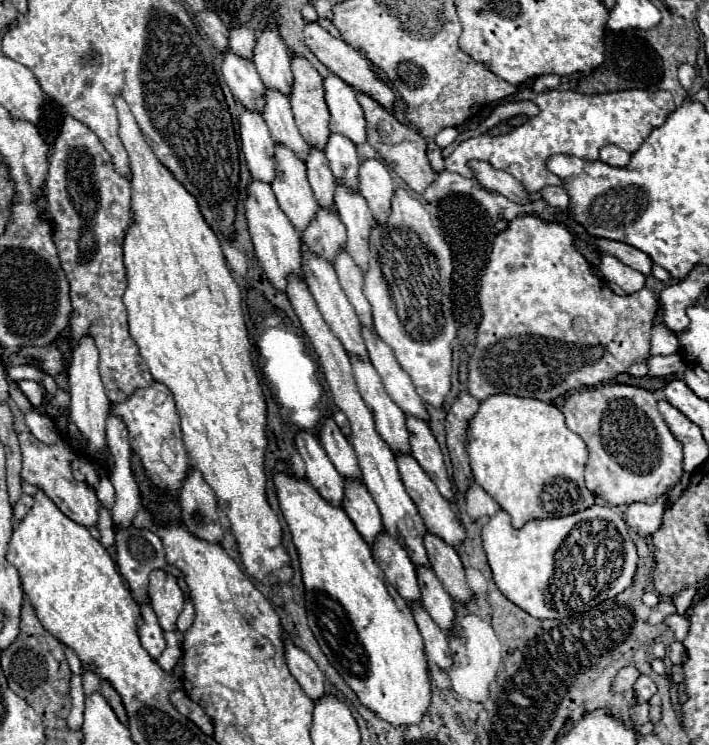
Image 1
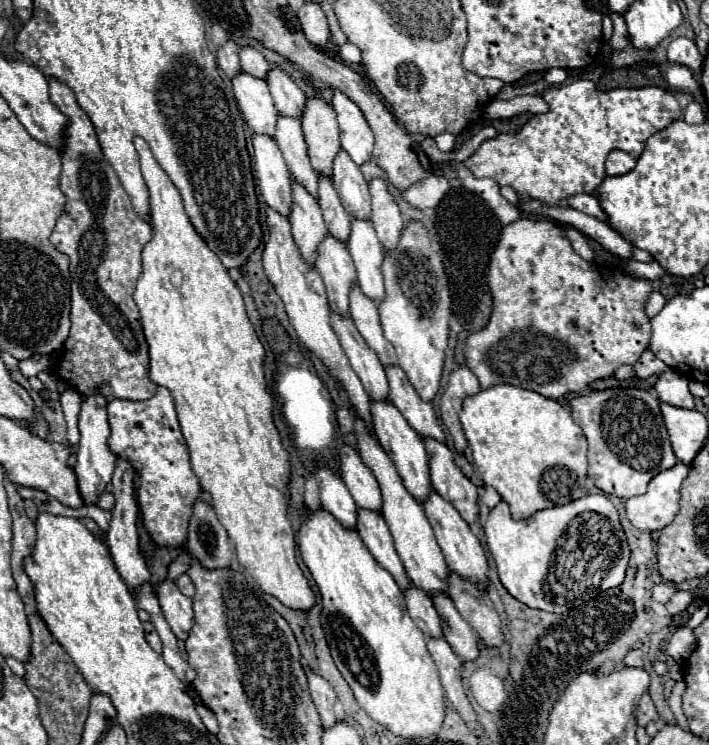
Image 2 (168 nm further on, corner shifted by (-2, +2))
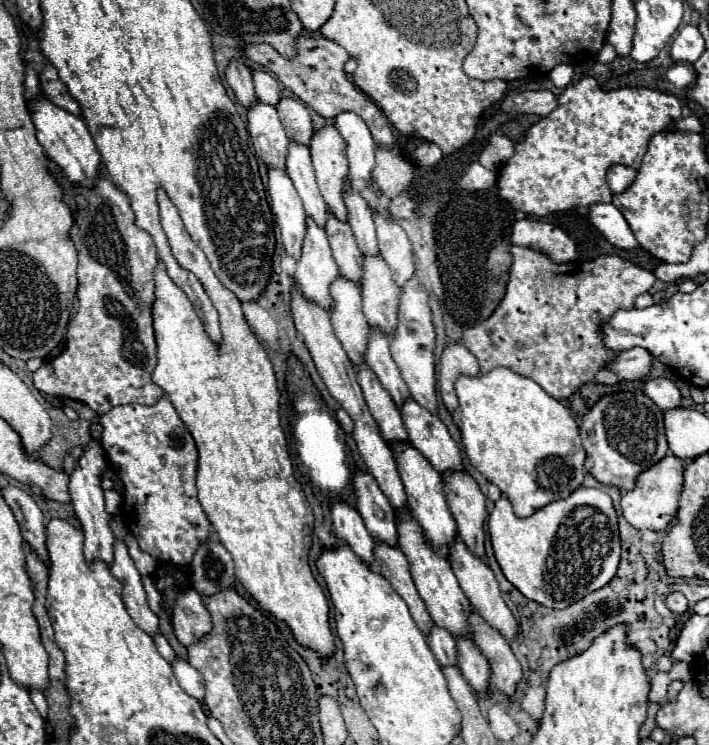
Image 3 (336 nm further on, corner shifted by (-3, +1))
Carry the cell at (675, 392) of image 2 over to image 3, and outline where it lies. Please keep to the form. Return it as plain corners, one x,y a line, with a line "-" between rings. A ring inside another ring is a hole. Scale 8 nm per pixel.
652,378
644,384
644,392
648,398
654,400
656,406
660,406
662,410
670,410
670,408
680,408
682,402
682,394
678,390
678,386
668,380
668,378

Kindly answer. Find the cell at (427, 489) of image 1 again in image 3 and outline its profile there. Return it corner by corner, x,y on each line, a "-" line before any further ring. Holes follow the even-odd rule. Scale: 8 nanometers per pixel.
456,538
456,540
450,544
448,562
450,562
450,566
452,566
452,570
454,570
454,574
456,574
458,582
460,582
460,588
464,590
466,598
468,598
470,604
474,606
474,610
480,612
480,616
482,616
490,626
494,626
496,630
500,630
506,640
514,640
518,626
516,626
516,620
514,620
512,612
508,610
506,602
504,602
502,596
500,596
500,588
498,588
498,582
496,582
494,572
490,570
490,566
488,566
482,558
478,558
476,554
472,554
472,552
468,550
468,546
466,546
460,538

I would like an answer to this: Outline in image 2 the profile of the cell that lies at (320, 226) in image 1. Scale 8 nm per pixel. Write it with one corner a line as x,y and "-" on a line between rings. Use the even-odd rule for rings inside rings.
335,237
323,239
319,245
319,257
315,263
321,279
325,283
329,307
339,313
347,315
349,311
349,289
355,285
355,265
349,255
345,243
337,241

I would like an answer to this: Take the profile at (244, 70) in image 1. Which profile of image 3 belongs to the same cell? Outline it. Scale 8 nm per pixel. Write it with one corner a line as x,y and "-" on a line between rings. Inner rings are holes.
256,102
248,108
246,116
256,156
262,158
268,166
284,168
288,136
284,132
276,108
264,102

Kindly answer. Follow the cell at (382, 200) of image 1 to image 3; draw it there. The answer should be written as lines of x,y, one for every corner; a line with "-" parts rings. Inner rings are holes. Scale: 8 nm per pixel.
374,212
374,222
376,222
376,234
378,234
378,250
382,258
388,262
394,282
402,286
402,282
406,282
416,270
410,240
392,216

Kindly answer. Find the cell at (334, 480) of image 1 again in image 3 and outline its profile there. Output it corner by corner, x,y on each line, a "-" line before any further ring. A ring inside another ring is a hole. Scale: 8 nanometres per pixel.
336,500
332,502
332,524
334,524
334,534
346,542
358,558
362,558
364,562
372,562
374,554
374,538
370,536
370,532
364,526
362,516
358,514
356,508
352,508
348,502
344,500

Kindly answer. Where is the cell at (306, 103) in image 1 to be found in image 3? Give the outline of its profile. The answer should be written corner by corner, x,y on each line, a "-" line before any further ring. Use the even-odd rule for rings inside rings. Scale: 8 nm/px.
328,122
310,140
310,156
316,170
318,188
328,204
328,208
342,220
346,220
346,206
342,194
348,186
348,160
346,142
338,128

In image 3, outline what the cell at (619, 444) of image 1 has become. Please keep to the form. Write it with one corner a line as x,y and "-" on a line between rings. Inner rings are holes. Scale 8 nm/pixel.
644,390
602,396
584,414
580,436
588,452
584,464
586,472
600,484
616,486
620,492
634,490
638,476
666,458
670,450
664,434
664,412
644,394

